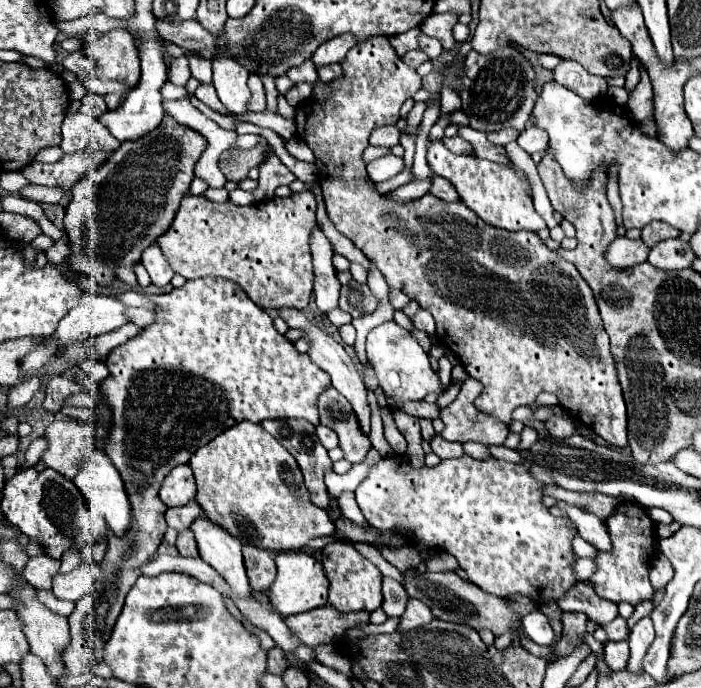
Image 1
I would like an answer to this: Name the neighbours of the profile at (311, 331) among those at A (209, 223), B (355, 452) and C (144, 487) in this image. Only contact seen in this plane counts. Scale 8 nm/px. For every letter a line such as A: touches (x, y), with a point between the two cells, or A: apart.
A: touches (290, 307)
B: touches (352, 409)
C: touches (320, 367)

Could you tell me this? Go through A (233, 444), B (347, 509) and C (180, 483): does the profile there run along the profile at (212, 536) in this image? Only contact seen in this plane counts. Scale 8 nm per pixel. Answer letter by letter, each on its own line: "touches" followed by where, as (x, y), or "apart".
A: touches (223, 527)
B: apart
C: apart

